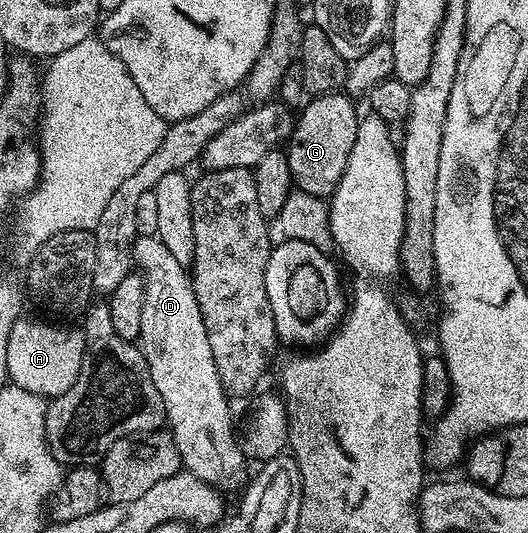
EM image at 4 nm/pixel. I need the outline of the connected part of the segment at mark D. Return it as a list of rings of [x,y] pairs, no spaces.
[[[137,235],[136,240],[132,243],[132,262],[138,269],[141,276],[144,277],[144,301],[142,302],[142,330],[138,347],[144,353],[146,362],[150,366],[150,378],[154,378],[154,386],[158,389],[158,394],[164,403],[164,415],[166,417],[167,431],[172,433],[172,441],[180,455],[180,463],[187,471],[192,472],[199,480],[206,482],[210,486],[219,488],[221,493],[229,494],[228,492],[239,493],[241,489],[247,485],[250,479],[250,472],[244,469],[246,459],[243,451],[240,448],[238,439],[238,428],[232,425],[232,408],[228,405],[229,397],[224,390],[224,384],[220,380],[220,375],[216,373],[216,363],[214,362],[214,350],[210,350],[210,338],[206,330],[206,322],[202,318],[202,310],[198,306],[198,298],[192,289],[191,275],[186,271],[185,265],[182,265],[174,258],[174,254],[170,254],[170,250],[166,250],[166,246],[162,246],[162,242],[157,240],[155,236]]]

